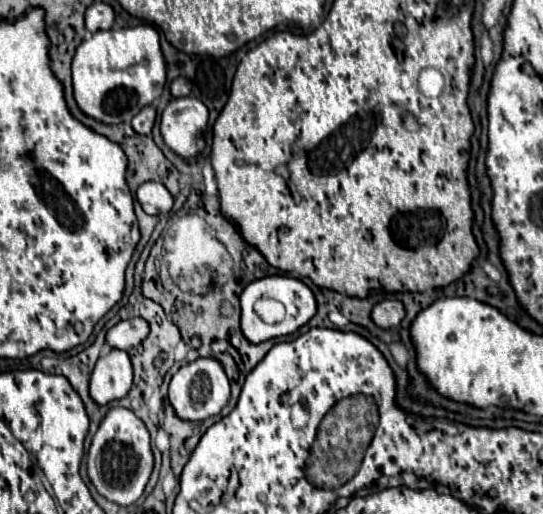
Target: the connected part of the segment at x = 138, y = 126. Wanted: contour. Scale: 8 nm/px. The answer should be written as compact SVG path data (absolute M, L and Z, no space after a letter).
M147 105L145 109L141 109L135 117L133 117L133 129L141 135L151 135L155 123L155 109L151 105Z

